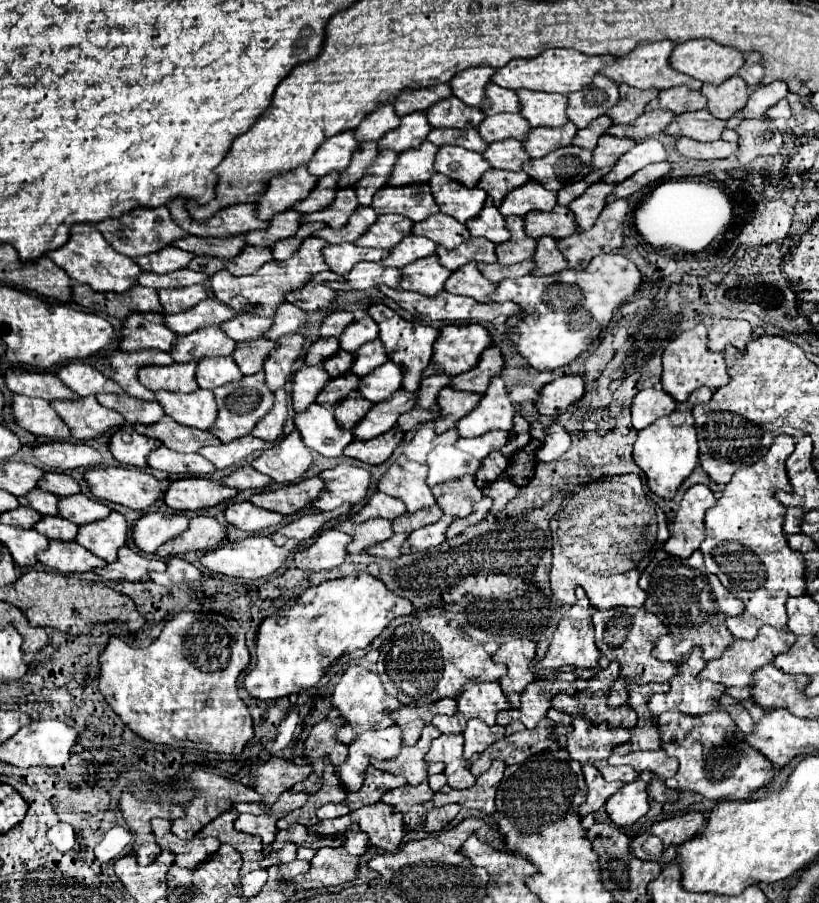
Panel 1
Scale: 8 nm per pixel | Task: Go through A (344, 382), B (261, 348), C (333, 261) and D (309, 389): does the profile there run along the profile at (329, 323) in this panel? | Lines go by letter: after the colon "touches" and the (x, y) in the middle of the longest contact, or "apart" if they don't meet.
A: apart
B: apart
C: apart
D: apart

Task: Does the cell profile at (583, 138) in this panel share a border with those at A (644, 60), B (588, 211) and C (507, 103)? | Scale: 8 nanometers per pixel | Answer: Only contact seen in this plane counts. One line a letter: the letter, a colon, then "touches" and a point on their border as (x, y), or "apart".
A: apart
B: apart
C: apart

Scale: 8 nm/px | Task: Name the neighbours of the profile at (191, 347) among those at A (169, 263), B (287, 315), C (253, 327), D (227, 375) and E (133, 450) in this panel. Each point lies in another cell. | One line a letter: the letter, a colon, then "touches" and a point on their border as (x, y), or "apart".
A: apart
B: apart
C: touches (226, 334)
D: touches (213, 356)
E: apart

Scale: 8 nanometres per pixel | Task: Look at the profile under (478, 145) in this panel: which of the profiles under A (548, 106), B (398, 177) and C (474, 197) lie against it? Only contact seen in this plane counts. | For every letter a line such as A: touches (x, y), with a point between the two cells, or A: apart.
A: apart
B: touches (432, 143)
C: apart

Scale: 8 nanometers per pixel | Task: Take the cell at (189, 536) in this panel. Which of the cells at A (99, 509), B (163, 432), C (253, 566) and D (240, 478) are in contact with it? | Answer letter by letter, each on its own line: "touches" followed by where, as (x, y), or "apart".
A: apart
B: apart
C: touches (216, 547)
D: apart

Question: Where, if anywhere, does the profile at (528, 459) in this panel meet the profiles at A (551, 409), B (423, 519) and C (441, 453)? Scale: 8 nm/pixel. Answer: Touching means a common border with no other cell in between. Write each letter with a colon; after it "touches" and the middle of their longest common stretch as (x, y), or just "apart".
A: apart
B: apart
C: apart

